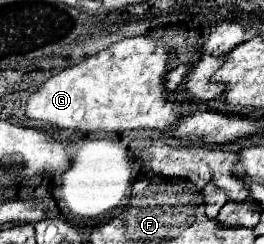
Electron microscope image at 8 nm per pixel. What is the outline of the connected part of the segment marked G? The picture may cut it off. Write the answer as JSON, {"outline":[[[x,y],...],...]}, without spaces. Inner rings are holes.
{"outline":[[[130,37],[114,43],[108,51],[100,51],[82,63],[68,67],[48,79],[36,93],[32,93],[26,101],[26,117],[50,123],[60,129],[80,129],[80,131],[126,131],[126,129],[172,129],[178,121],[178,115],[186,115],[184,111],[176,111],[174,101],[164,93],[164,75],[166,65],[172,59],[164,47],[156,47],[150,37]]]}

